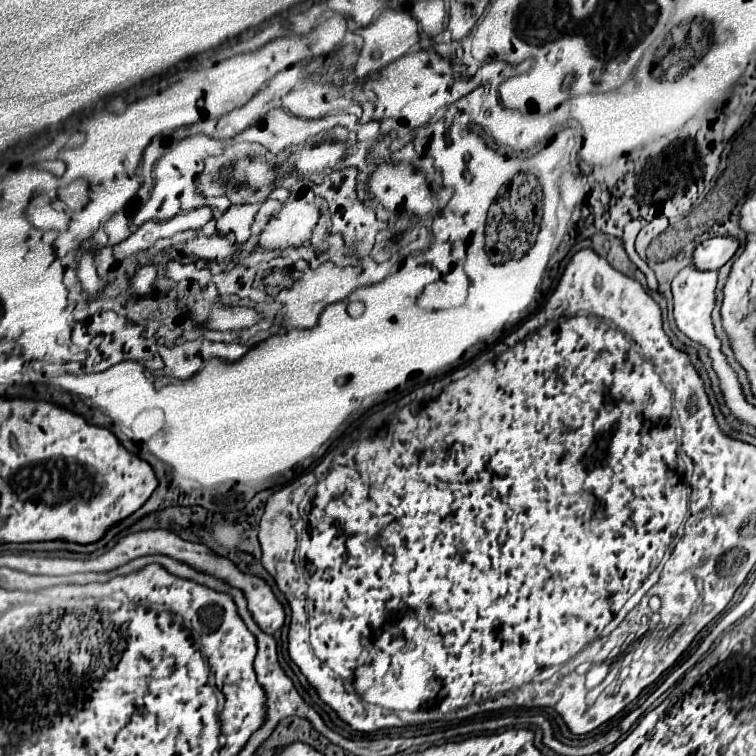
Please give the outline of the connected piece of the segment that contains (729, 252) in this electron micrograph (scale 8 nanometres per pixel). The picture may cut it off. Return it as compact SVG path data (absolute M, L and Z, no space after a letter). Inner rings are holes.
M714 237L702 241L694 249L692 265L702 271L718 271L738 249L738 241L730 237Z

